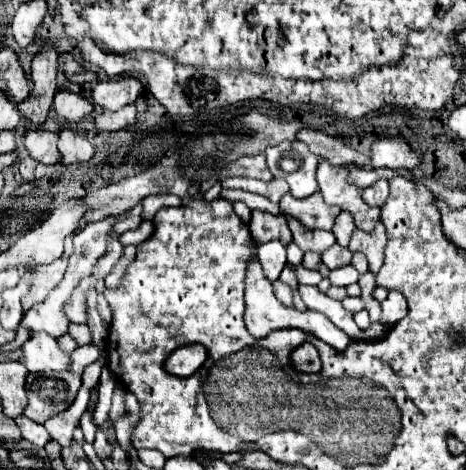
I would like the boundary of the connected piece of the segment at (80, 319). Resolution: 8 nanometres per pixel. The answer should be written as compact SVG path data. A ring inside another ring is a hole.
M91 276L91 278L85 278L77 290L73 292L71 300L67 302L67 316L71 322L75 324L87 324L87 308L85 308L85 294L89 288L95 288L97 280Z

